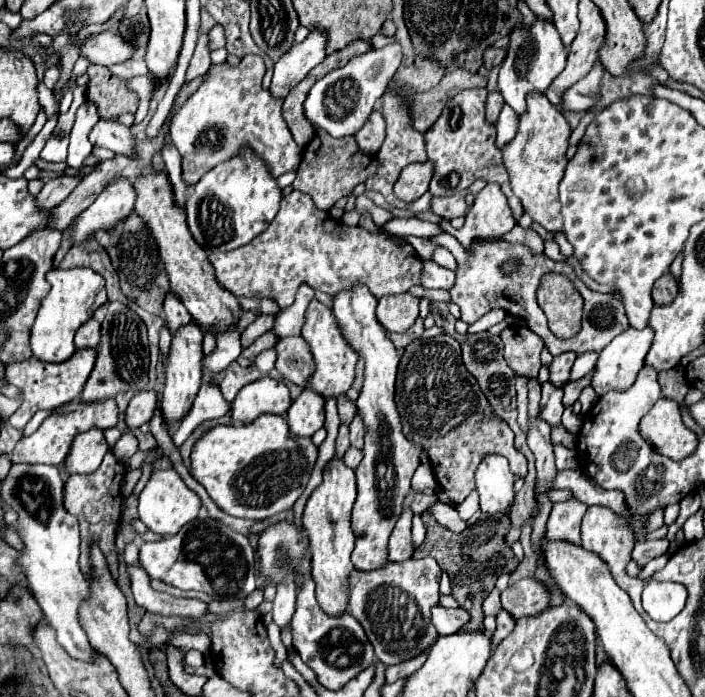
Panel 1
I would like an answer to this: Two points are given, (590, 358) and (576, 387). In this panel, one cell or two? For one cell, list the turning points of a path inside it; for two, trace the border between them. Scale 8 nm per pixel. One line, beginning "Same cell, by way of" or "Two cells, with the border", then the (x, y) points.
Two cells, with the border (570, 380), (576, 381), (582, 379), (583, 377), (591, 373), (591, 371), (593, 371)

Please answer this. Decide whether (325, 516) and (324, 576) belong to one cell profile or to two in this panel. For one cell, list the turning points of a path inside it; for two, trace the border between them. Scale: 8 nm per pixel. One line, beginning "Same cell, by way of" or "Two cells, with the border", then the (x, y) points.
Same cell, by way of (325, 546)

